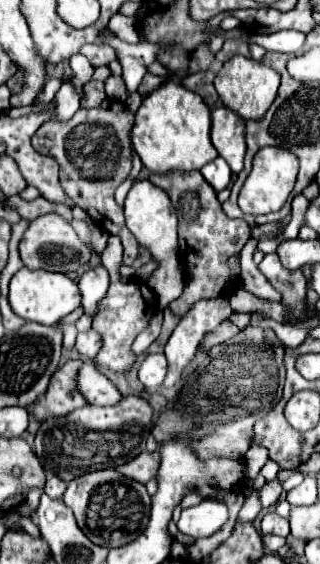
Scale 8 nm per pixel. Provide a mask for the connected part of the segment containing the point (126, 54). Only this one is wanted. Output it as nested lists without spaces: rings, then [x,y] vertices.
[[[117,37],[115,41],[109,41],[109,45],[117,49],[119,63],[123,67],[123,81],[127,83],[127,89],[135,93],[147,73],[147,65],[155,61],[155,45],[143,45],[141,41],[137,45],[129,45]]]

